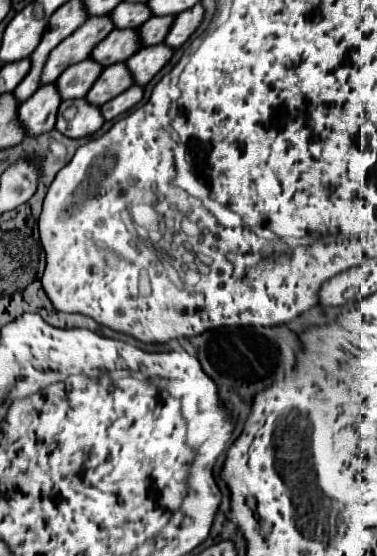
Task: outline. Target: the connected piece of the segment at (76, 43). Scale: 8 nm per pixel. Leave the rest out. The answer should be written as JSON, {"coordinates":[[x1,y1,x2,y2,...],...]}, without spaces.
{"coordinates":[[109,16,91,18,85,24,81,24,55,50,51,50,51,54,49,54,49,58,47,58,45,66,43,66,43,74,41,74,39,84,45,86,45,84,55,82,65,68,89,58,95,44,101,38,105,38,111,30,113,30,113,22,111,22]]}

